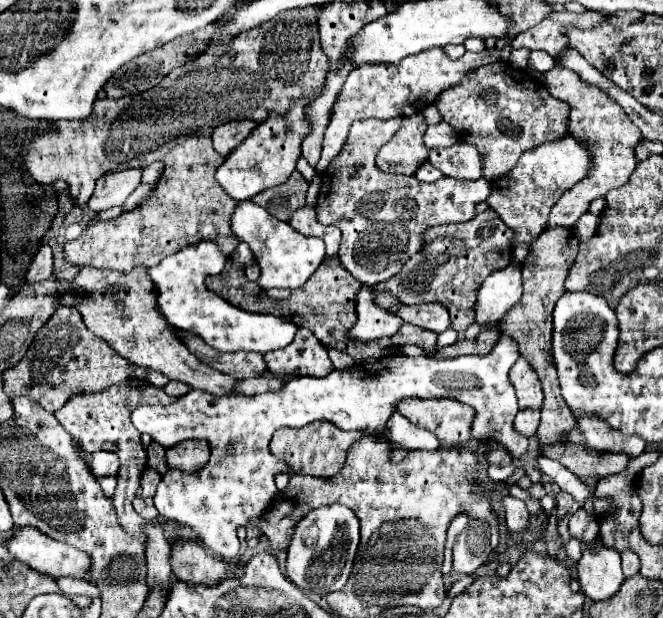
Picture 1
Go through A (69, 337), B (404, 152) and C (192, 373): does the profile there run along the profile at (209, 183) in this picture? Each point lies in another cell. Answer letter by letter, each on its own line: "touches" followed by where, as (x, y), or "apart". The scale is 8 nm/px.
A: apart
B: apart
C: touches (115, 268)

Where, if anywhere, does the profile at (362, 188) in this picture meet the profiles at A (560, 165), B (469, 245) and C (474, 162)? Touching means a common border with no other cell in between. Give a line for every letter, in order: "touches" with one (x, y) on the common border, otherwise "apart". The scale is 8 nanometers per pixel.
A: touches (489, 192)
B: touches (421, 245)
C: touches (462, 179)

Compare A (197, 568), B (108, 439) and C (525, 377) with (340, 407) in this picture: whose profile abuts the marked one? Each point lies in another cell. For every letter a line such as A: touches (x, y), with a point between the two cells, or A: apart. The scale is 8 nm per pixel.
A: touches (216, 555)
B: touches (144, 405)
C: touches (515, 395)

